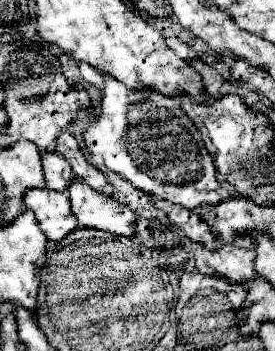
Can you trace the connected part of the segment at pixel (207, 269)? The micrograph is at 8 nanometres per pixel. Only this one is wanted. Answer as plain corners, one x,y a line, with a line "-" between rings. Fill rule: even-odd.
237,235
233,243
223,245
221,251
197,247
195,265
207,277
225,277
235,283
247,283
255,273
255,239

